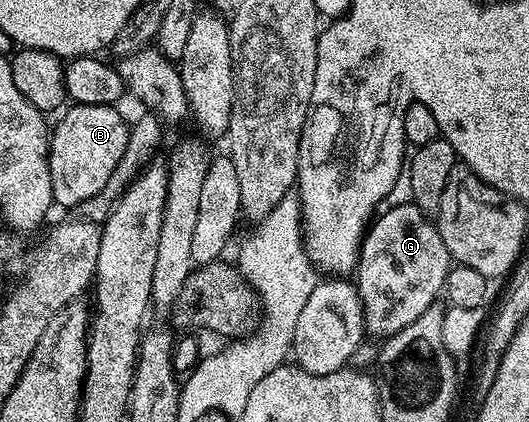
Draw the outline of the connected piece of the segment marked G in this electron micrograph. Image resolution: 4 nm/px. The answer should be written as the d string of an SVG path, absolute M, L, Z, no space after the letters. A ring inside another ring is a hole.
M413 202L386 208L383 213L367 227L356 269L366 332L377 338L395 336L404 326L412 326L424 310L435 307L434 299L443 295L452 267L448 246L440 238L437 223Z

